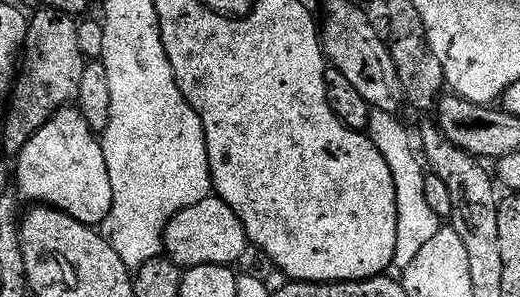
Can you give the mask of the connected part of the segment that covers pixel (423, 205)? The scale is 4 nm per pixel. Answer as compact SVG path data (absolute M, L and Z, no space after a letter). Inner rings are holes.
M370 110L367 134L369 140L383 153L383 161L391 169L391 177L395 181L395 201L397 202L397 232L395 233L395 257L393 267L404 272L411 261L422 252L423 245L439 233L443 220L427 205L427 196L423 193L423 181L427 174L422 160L413 152L413 143L409 140L409 131L400 123L398 116L391 112Z

